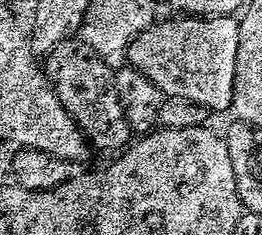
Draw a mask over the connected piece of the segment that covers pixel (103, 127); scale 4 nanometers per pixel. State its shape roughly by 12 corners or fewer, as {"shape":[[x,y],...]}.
{"shape":[[66,40],[44,59],[53,91],[96,149],[131,131],[114,67]]}

